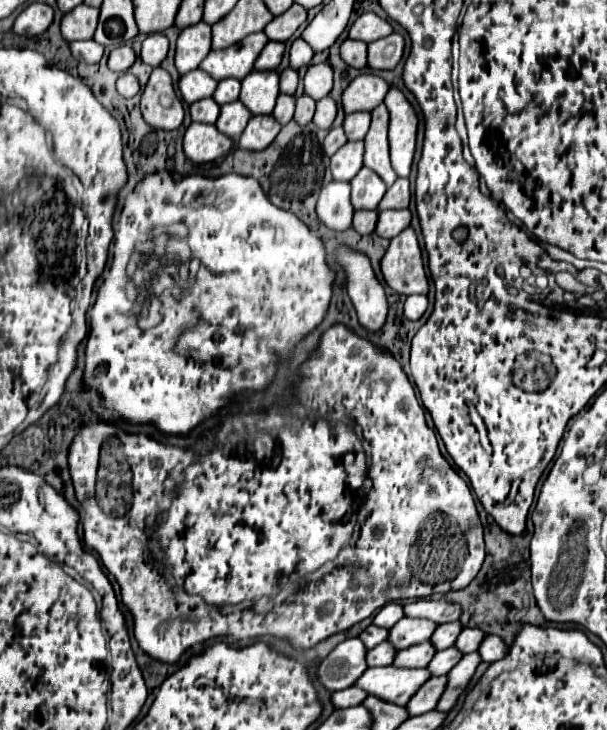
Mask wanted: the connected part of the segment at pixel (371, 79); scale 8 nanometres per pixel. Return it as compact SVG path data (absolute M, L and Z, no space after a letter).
M360 73L356 79L350 81L350 85L342 93L344 113L372 111L384 101L388 89L390 85L382 77L374 73Z

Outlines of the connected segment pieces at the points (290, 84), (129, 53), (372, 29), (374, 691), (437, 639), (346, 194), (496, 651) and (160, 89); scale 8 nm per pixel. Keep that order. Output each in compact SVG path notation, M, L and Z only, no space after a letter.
M290 67L284 69L280 73L280 93L294 95L296 87L298 87L298 71L296 69L290 69Z
M122 45L122 47L118 47L118 49L114 49L110 53L110 57L108 57L108 69L110 71L118 71L118 73L128 71L132 67L134 59L136 59L134 49L130 45Z
M362 13L350 27L348 37L350 39L358 39L364 43L382 39L386 35L392 33L392 25L384 19L380 19L376 13Z
M372 667L362 673L362 679L354 683L362 687L368 695L378 699L386 699L388 703L408 703L410 695L418 691L418 687L430 679L426 669L398 669L398 667Z
M460 621L444 623L444 625L438 625L438 627L436 627L436 631L434 631L434 635L430 637L430 641L434 643L434 647L438 647L438 651L440 651L440 649L448 649L448 647L454 645L454 641L456 641L456 637L458 637L460 631L462 631Z
M330 181L324 185L316 201L316 215L328 229L348 229L354 215L354 207L350 203L350 183Z
M486 635L478 647L478 653L486 663L498 661L506 655L506 643L498 635Z
M156 67L142 91L140 109L144 115L144 121L154 129L172 131L178 129L184 119L184 109L180 99L174 93L170 75Z

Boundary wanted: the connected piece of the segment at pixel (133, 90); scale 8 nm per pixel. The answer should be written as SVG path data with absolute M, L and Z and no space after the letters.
M122 73L122 75L118 77L118 81L116 81L116 89L118 89L118 93L120 93L122 97L130 99L130 97L134 97L134 95L140 91L140 85L138 85L138 79L136 79L134 75Z

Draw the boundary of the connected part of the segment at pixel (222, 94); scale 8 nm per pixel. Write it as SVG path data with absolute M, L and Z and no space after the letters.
M222 79L214 91L214 101L218 105L230 103L230 101L238 99L238 93L240 93L240 81L238 79Z

